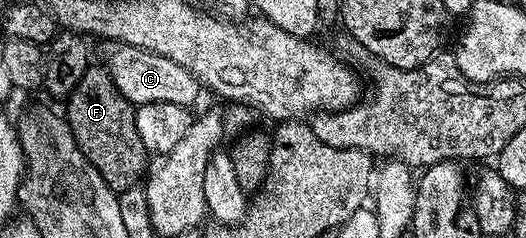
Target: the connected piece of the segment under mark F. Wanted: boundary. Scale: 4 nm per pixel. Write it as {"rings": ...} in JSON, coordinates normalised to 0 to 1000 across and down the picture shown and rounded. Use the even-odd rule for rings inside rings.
{"rings":[[[200,286],[165,290],[148,361],[124,412],[122,441],[122,504],[133,529],[141,597],[171,672],[175,702],[190,718],[202,782],[219,803],[257,790],[279,723],[281,639],[266,584],[266,550],[259,550],[257,445],[228,399]]]}

